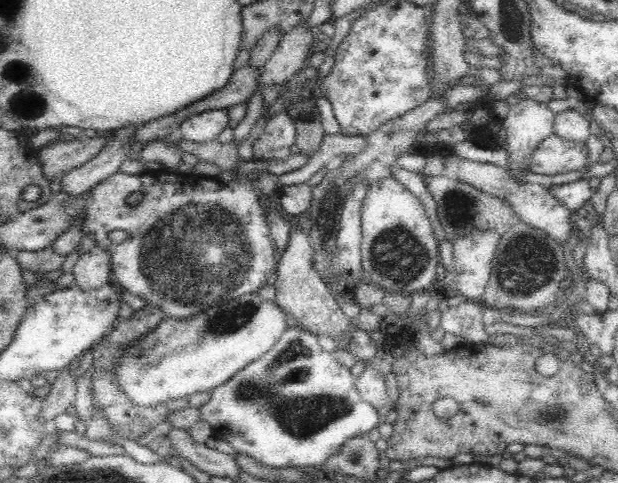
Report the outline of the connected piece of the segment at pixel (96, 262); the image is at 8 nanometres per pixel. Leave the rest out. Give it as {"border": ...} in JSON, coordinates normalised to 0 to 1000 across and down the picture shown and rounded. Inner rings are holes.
{"border":[[[152,511],[128,532],[118,561],[121,594],[131,605],[149,605],[180,586],[176,540],[178,528],[162,511]]]}

